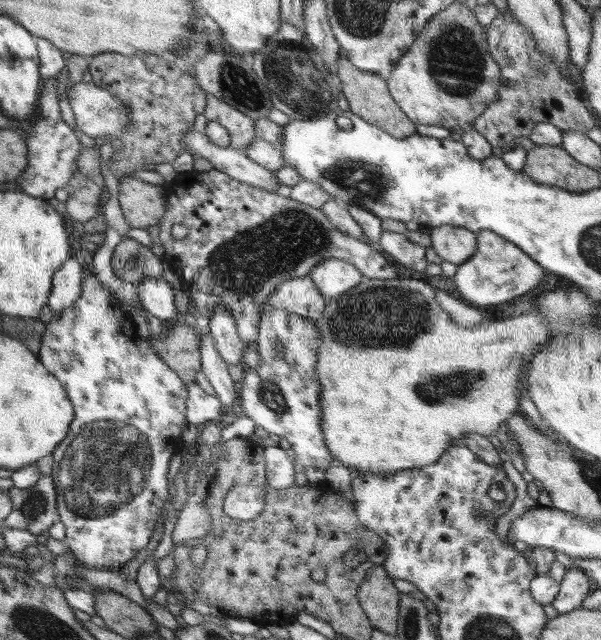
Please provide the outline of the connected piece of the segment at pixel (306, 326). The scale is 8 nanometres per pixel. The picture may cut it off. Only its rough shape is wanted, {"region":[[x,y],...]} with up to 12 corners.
{"region":[[262,314],[245,416],[288,440],[296,470],[336,461],[320,428],[316,322]]}

